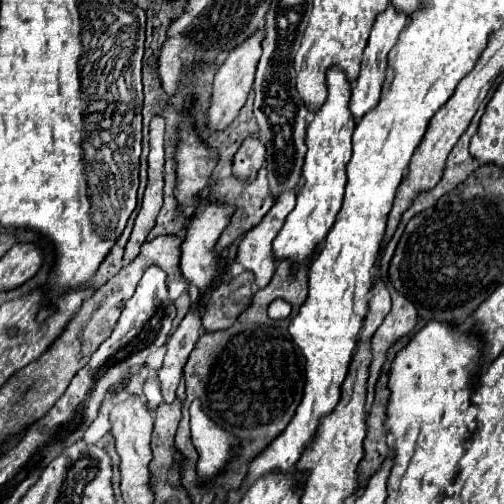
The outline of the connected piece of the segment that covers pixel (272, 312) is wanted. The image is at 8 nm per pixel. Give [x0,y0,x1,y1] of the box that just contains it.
[268,298,290,320]

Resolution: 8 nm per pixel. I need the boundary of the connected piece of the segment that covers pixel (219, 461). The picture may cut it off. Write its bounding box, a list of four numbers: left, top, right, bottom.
[190,402,236,478]

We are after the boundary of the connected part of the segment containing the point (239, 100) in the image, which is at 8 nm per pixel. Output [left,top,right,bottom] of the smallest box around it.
[206,32,262,132]

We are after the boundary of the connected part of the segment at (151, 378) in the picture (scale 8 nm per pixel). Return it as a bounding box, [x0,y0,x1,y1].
[144,368,162,410]

